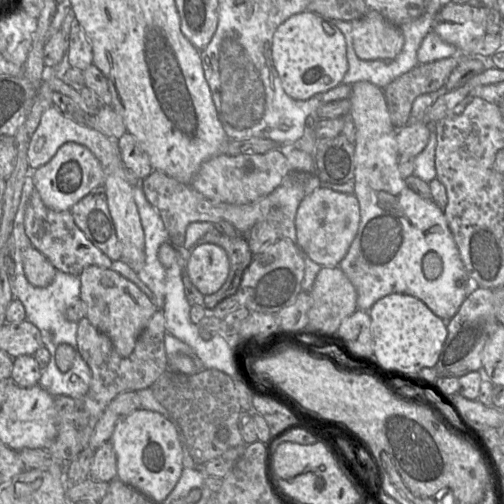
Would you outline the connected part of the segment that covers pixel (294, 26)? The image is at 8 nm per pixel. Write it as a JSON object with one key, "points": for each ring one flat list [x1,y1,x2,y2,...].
{"points":[[309,10,292,15,278,26,272,58,284,91,295,100,307,100,340,85,348,70,343,33,332,20]]}

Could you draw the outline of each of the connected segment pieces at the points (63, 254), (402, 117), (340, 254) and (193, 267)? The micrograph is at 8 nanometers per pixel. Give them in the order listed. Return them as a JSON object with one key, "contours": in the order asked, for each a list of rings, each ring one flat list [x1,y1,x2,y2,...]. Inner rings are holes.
{"contours":[[[35,189,26,204,24,227,31,245,43,254,56,270,79,276,84,268,96,265,110,268,112,260,95,247,76,225,70,210,48,208]],[[458,51,457,54,449,58,426,64,418,64,410,71,390,82,383,90,393,125,396,128,402,128,409,123,413,102,419,95,444,91,446,80,464,58,480,60,484,64,484,70,494,68,491,57,475,54,462,54]],[[319,186,300,203,296,219,296,244,304,256,322,267,337,267,355,239,361,220,360,206,354,194]],[[195,244,185,264,185,271,203,295,213,294,222,287,228,277,227,253,216,244]]]}

